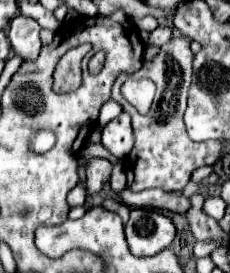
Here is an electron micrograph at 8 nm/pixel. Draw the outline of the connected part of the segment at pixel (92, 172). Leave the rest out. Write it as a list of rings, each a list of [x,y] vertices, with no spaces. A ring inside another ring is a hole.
[[[92,159],[86,165],[86,193],[88,197],[94,197],[102,191],[102,187],[108,183],[112,173],[112,163],[106,159]]]

